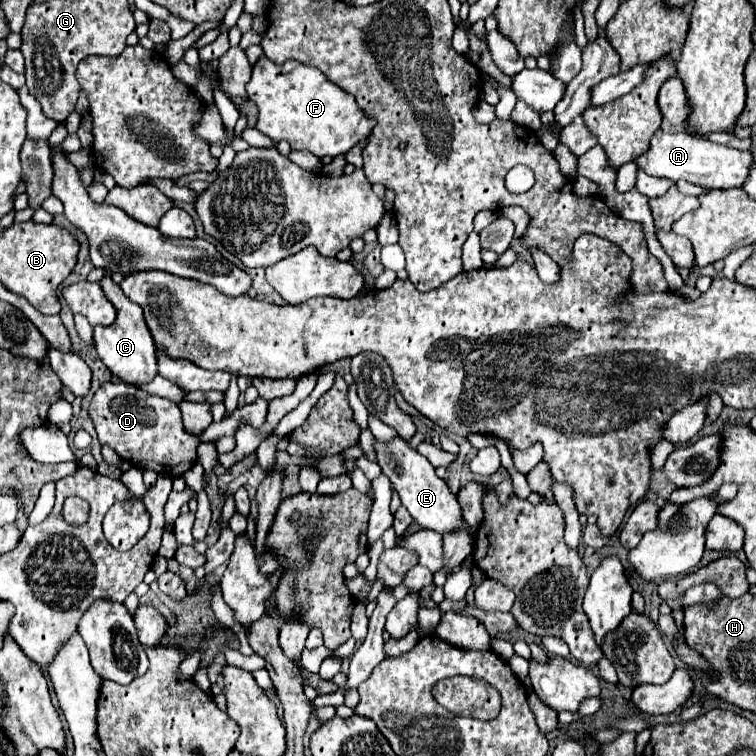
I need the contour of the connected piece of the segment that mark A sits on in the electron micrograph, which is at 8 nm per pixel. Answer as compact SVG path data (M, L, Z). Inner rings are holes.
M659 129L649 141L649 151L645 151L645 155L639 155L633 163L653 177L663 177L671 181L685 179L707 189L731 189L731 187L741 187L745 183L753 161L749 151L737 151L713 143L705 137L693 137L687 133L671 133Z

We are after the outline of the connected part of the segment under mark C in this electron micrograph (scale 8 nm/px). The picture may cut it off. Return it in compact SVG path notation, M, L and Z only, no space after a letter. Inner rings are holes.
M109 275L103 277L101 287L107 295L107 299L113 303L113 307L117 309L117 319L113 325L109 327L93 327L93 345L97 349L99 359L109 367L109 371L113 375L117 375L119 379L123 379L125 383L147 383L157 375L157 351L153 345L153 337L145 325L143 319L143 309L135 303L131 303L123 291L119 289L119 285L115 285L111 281Z

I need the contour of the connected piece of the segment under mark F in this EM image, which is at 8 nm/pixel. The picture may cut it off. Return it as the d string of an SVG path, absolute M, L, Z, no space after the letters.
M265 55L253 65L253 75L247 85L247 95L259 107L257 129L275 143L285 139L291 149L307 149L317 157L337 157L347 153L355 143L369 137L375 119L359 109L353 95L333 85L319 69L299 61L275 65Z

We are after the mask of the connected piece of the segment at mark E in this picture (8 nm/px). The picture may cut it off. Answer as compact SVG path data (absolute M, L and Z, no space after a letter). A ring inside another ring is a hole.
M401 437L393 439L393 443L373 443L377 463L381 465L381 471L389 477L391 489L399 493L401 505L409 511L413 521L419 527L433 529L437 533L449 533L459 527L465 527L465 521L461 519L461 507L457 503L457 497L449 491L447 483L435 475L433 465L415 449L411 449Z

